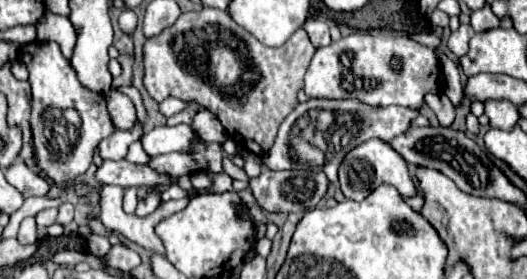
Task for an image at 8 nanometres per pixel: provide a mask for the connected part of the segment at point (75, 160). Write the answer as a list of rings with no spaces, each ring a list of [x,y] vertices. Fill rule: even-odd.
[[[55,41],[23,45],[19,51],[19,59],[29,69],[29,83],[31,83],[31,95],[33,95],[31,129],[33,129],[37,159],[39,159],[41,169],[45,169],[47,175],[53,179],[51,191],[47,193],[47,197],[61,197],[63,189],[59,187],[59,183],[63,179],[75,179],[89,169],[89,165],[93,161],[95,147],[99,145],[101,139],[109,137],[115,131],[115,125],[111,123],[111,117],[107,113],[105,97],[99,93],[91,93],[89,89],[79,85],[69,61],[63,57],[61,47]],[[53,109],[61,109],[61,111],[63,109],[75,109],[75,111],[79,111],[81,127],[79,127],[77,137],[75,135],[71,137],[71,133],[67,133],[63,129],[55,131]]]

